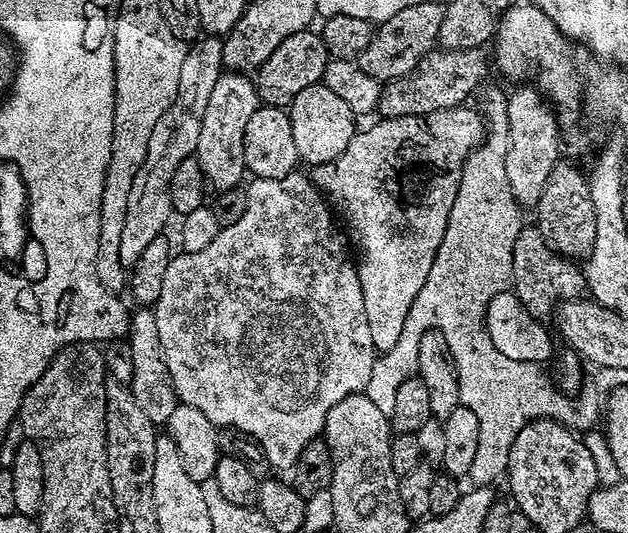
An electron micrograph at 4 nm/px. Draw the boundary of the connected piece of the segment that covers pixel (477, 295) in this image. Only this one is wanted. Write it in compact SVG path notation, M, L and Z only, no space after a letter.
M491 84L483 87L483 94L482 117L486 123L484 141L464 161L458 192L454 196L454 208L450 208L450 220L446 224L446 236L442 236L438 256L434 256L434 264L430 264L430 276L426 276L426 284L422 284L422 292L418 292L418 296L414 296L414 304L410 304L406 324L402 324L402 336L398 336L394 348L383 351L377 357L374 368L370 372L366 391L368 398L383 414L392 415L394 395L398 393L398 388L405 380L417 373L416 365L421 365L422 359L418 352L418 344L422 344L422 336L428 330L442 332L442 336L446 336L450 344L450 357L456 361L462 405L470 408L474 416L478 416L480 425L478 456L474 456L474 464L470 464L468 473L472 486L492 486L499 478L501 481L505 477L510 444L514 444L514 436L518 436L520 429L533 418L552 418L573 432L588 430L595 422L597 425L602 418L602 394L600 398L599 392L594 387L585 385L579 391L580 399L575 402L572 396L565 393L555 381L544 383L544 374L540 371L543 370L541 363L519 362L510 360L510 356L502 356L502 352L494 348L494 340L490 340L488 335L488 328L484 324L486 308L494 296L505 293L512 284L514 240L522 229L522 221L520 222L522 207L516 203L510 192L510 180L506 180L508 94Z

